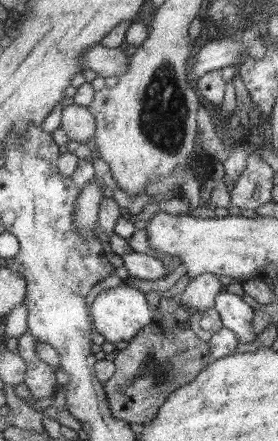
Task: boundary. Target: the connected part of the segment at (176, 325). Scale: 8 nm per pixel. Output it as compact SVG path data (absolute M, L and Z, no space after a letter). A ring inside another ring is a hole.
M163 297L154 312L155 321L132 338L126 349L117 352L112 361L116 372L103 383L113 416L129 424L153 421L173 391L191 383L213 361L208 343L189 329L189 311L179 305L177 297ZM135 381L139 385L149 383L149 393L129 393L129 386Z

